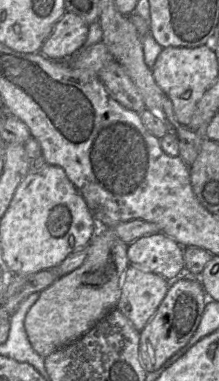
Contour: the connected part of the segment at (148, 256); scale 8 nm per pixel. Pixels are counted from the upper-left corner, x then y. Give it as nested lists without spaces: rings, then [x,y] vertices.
[[[161,231],[128,244],[127,258],[138,269],[160,275],[168,281],[181,276],[183,247]]]

